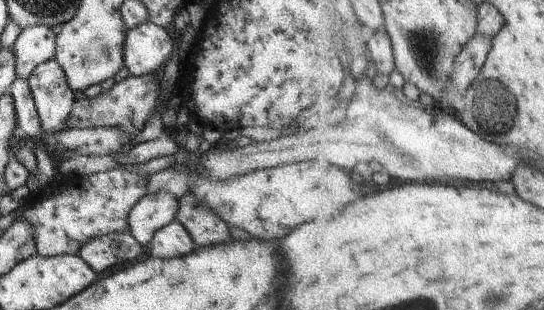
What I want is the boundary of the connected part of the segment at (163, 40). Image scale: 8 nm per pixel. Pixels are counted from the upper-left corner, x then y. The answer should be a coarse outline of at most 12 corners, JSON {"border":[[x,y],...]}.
{"border":[[149,20],[126,30],[122,65],[155,74],[174,41]]}

